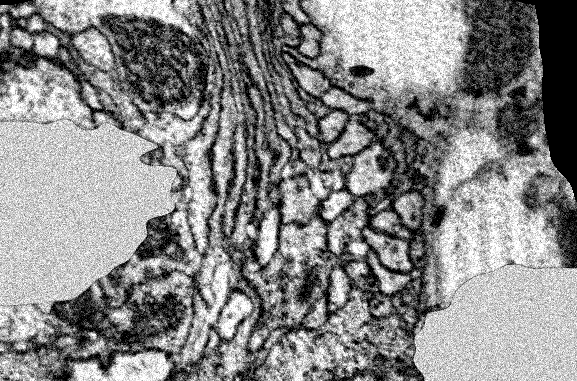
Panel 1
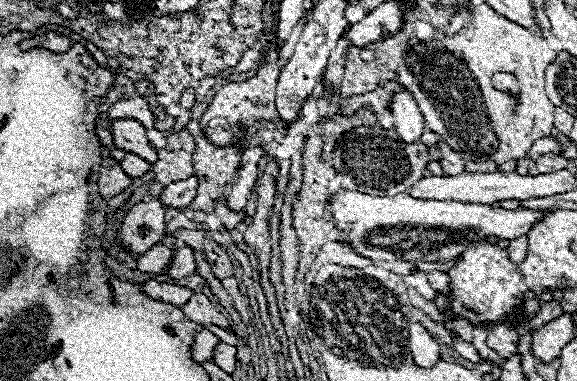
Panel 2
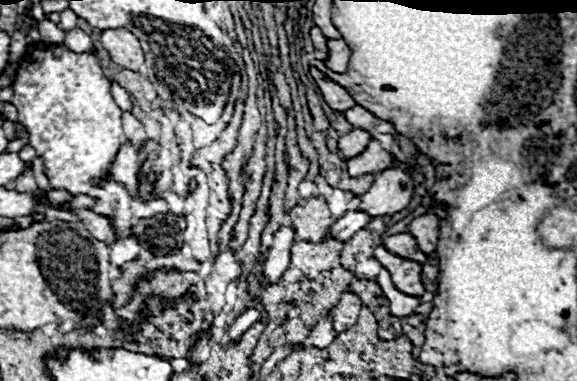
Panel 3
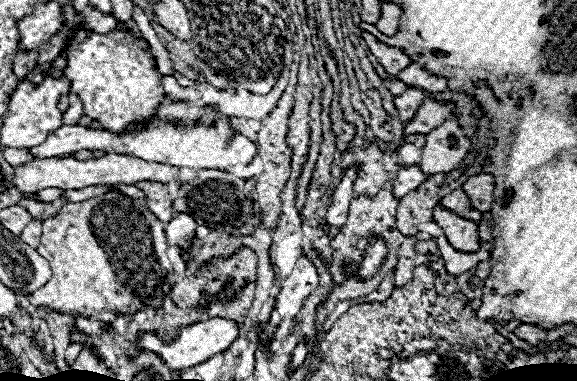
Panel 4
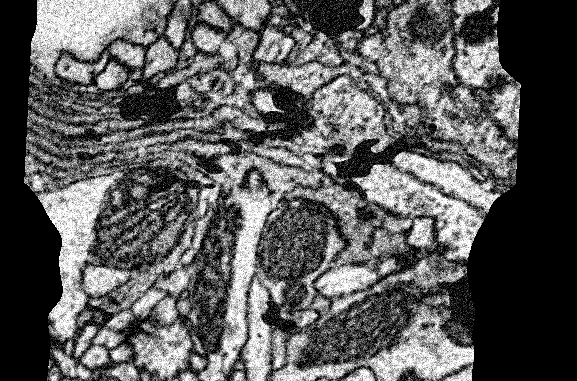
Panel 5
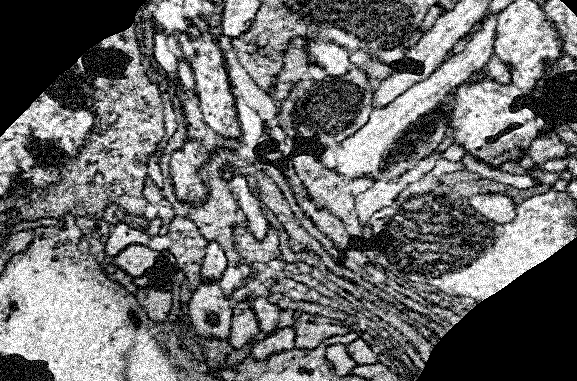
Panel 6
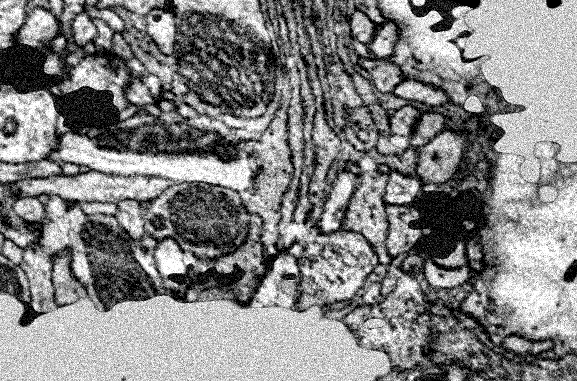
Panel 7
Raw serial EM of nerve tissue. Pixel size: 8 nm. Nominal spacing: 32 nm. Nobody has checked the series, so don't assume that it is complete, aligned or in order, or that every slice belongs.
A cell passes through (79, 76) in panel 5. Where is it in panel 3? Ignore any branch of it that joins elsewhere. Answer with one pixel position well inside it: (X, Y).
(321, 18)

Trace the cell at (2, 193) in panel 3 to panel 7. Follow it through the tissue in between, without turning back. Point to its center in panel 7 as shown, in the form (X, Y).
(95, 186)

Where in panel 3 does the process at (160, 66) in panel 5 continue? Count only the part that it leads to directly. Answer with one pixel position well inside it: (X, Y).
(336, 96)

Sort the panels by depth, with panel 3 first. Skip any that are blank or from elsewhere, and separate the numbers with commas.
3, 1, 4, 6, 2, 7, 5

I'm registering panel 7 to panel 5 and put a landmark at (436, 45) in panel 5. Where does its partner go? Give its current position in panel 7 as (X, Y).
(414, 350)

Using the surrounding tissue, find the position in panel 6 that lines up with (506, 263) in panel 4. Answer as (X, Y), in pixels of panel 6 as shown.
(87, 269)

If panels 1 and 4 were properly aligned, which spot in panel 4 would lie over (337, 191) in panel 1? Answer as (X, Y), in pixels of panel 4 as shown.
(406, 169)

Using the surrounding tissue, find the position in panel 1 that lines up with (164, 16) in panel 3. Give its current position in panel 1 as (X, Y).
(130, 14)

